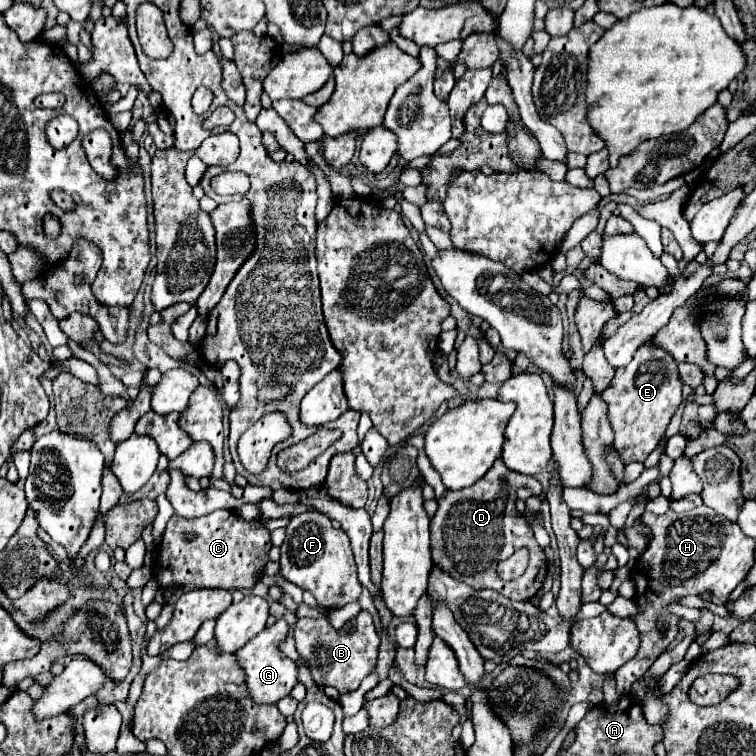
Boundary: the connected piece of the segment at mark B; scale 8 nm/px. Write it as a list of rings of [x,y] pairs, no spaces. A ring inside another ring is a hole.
[[[361,610],[355,618],[355,624],[357,626],[353,632],[339,632],[327,622],[327,618],[297,620],[293,632],[295,646],[297,652],[309,662],[311,676],[317,686],[335,686],[341,694],[351,692],[373,670],[377,648],[379,648],[379,634],[373,626],[371,614],[367,610]]]

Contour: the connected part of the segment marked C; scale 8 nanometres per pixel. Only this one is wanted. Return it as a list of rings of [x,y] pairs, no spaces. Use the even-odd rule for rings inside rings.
[[[215,510],[207,516],[191,520],[177,514],[171,516],[163,538],[157,544],[153,566],[153,576],[159,588],[169,592],[161,614],[155,618],[157,628],[165,628],[171,622],[175,600],[179,600],[179,596],[185,592],[209,586],[227,590],[251,590],[261,580],[261,572],[269,562],[271,546],[271,530],[261,524],[261,518],[243,520],[235,510]],[[185,532],[193,532],[193,538],[187,540]]]

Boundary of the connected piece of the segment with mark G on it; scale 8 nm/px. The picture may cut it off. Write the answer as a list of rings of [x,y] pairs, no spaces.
[[[277,620],[271,628],[267,626],[259,636],[251,638],[243,648],[237,652],[239,666],[245,670],[245,682],[251,692],[251,698],[259,704],[271,704],[279,702],[283,696],[287,696],[293,686],[297,684],[297,664],[281,654],[279,644],[289,636],[289,624],[285,620]]]

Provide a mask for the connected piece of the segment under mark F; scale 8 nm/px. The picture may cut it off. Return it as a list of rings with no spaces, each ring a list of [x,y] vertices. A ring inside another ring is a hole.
[[[319,510],[297,514],[287,526],[287,538],[281,544],[281,574],[303,590],[309,590],[325,608],[341,608],[355,602],[361,594],[357,566],[349,546],[349,536],[333,528],[331,518]]]

